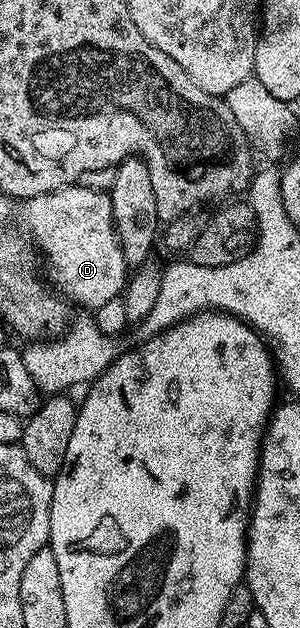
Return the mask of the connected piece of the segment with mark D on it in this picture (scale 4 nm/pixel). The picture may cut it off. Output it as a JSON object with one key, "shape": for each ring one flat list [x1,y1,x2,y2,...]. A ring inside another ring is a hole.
{"shape":[[79,182,55,192,34,196,21,205,20,220,27,229,34,228,32,240,37,251,44,257,45,279,71,305,79,304,82,308,93,310,104,306,104,302,112,302,112,298,123,295,128,279,128,265,118,241,118,231,114,229,112,202,103,189,86,188]]}

